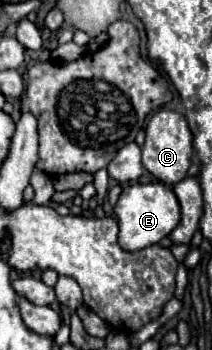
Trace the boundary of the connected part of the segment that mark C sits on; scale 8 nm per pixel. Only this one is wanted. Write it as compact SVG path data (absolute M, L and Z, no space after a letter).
M158 110L146 126L146 142L142 146L142 166L160 182L174 186L186 178L192 158L192 132L182 114L174 110Z

